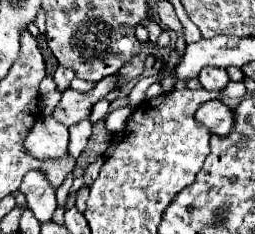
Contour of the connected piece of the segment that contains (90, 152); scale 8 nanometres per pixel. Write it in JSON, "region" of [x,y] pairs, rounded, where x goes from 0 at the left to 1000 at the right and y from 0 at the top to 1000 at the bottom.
{"region":[[[380,521],[380,530],[365,538],[365,573],[357,573],[357,590],[349,590],[349,607],[341,607],[318,675],[310,675],[310,692],[302,692],[294,718],[286,718],[286,752],[294,752],[294,761],[318,752],[318,744],[333,735],[333,709],[357,701],[365,684],[380,684],[380,675],[435,624],[435,590],[443,590],[443,581],[412,556],[412,530],[404,530],[404,521]]]}

